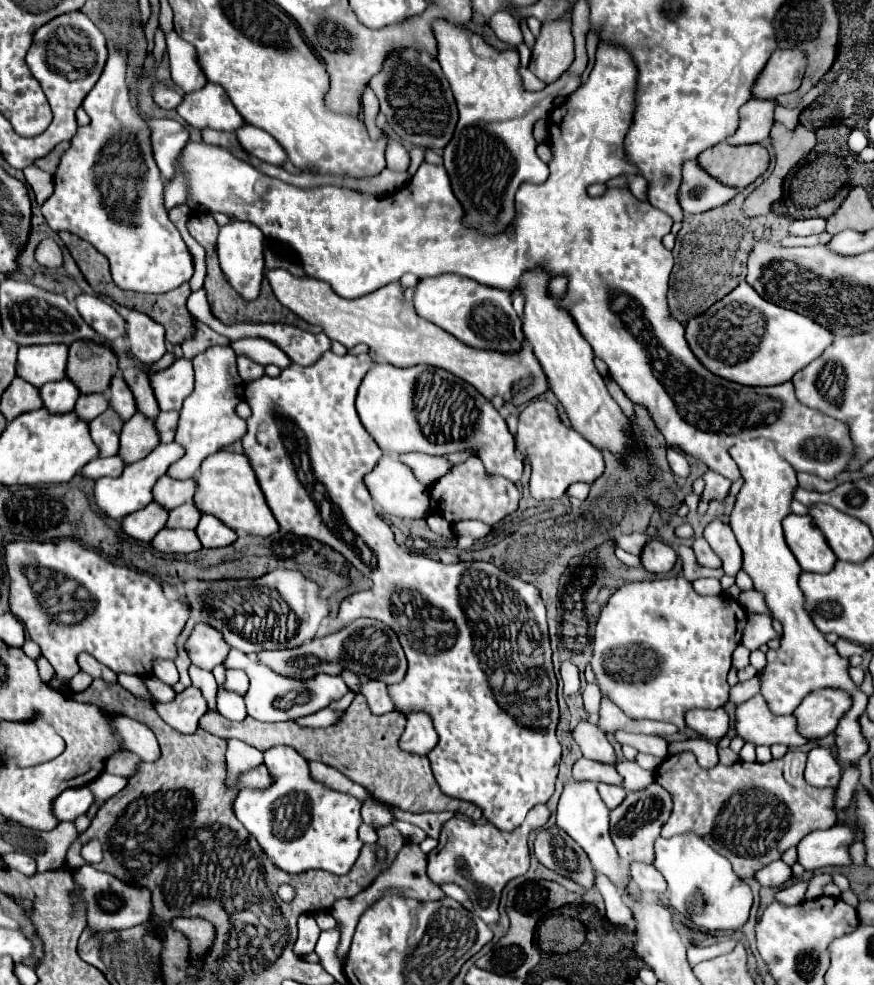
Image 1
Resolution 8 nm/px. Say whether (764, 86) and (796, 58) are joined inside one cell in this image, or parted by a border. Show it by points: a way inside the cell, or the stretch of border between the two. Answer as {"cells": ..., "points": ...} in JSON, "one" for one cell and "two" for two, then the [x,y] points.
{"cells":"one","points":[[781,72]]}

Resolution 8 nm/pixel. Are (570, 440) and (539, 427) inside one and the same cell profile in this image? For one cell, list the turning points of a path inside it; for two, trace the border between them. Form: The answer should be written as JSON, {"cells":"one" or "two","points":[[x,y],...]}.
{"cells":"one","points":[[552,442]]}

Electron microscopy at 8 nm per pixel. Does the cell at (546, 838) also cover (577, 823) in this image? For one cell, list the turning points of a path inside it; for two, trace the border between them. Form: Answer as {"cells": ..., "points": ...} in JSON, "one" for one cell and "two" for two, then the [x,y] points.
{"cells":"two","points":[[556,826],[567,833],[567,835],[570,835],[571,839],[575,840],[575,843],[579,844],[579,847],[588,855],[596,872]]}

